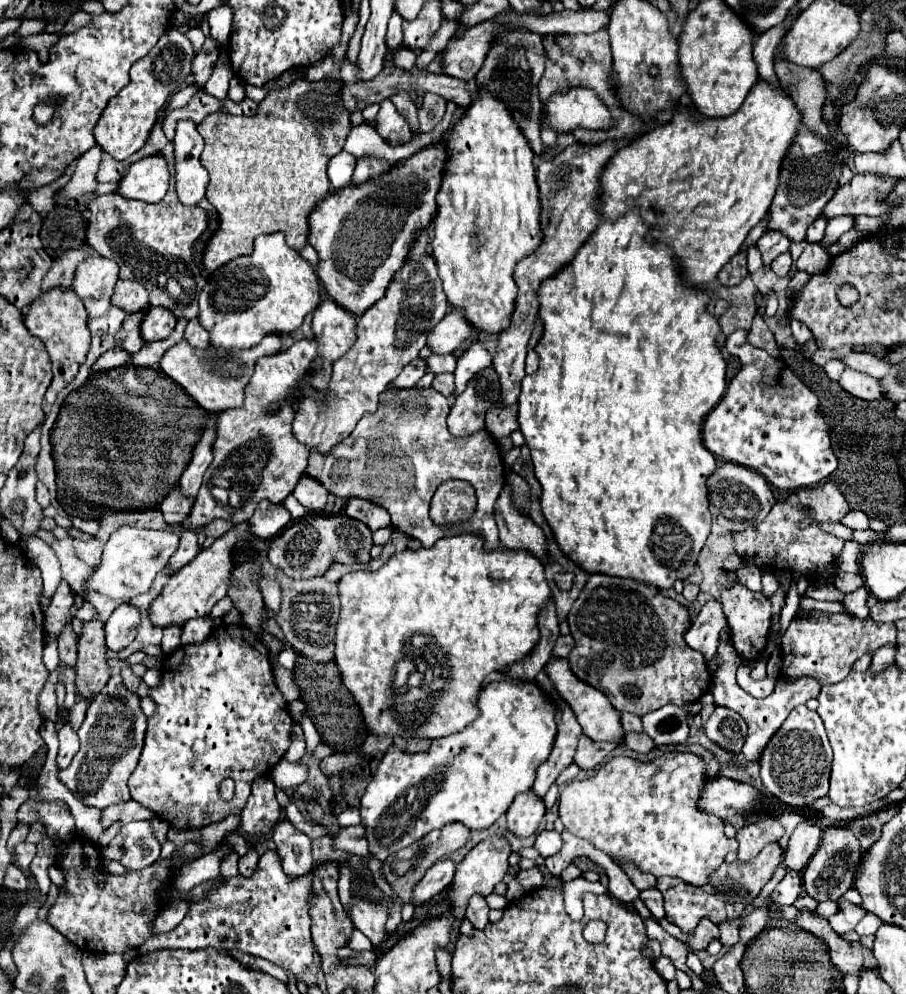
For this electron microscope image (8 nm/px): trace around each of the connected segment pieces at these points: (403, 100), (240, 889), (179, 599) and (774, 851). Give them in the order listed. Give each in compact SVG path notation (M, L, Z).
M395 93L389 97L391 103L397 107L397 111L407 119L413 133L419 133L419 119L417 119L417 105L411 101L409 93Z
M267 851L263 859L259 859L259 865L251 877L231 877L225 879L215 891L209 891L205 899L191 903L191 911L183 919L179 927L175 927L169 933L153 935L149 941L145 941L139 951L157 951L157 949L203 949L203 947L215 947L215 949L239 949L247 951L251 955L269 959L277 963L279 967L291 971L295 977L309 971L309 965L313 963L313 941L311 941L311 919L309 919L309 895L311 895L311 879L313 873L303 875L299 879L289 879L283 869L277 853Z
M247 523L235 525L229 533L219 537L209 549L203 549L189 565L179 569L175 575L169 577L167 585L159 593L159 597L149 605L149 621L151 625L165 629L169 625L183 625L185 621L193 617L205 617L211 613L213 605L227 595L229 589L229 577L233 571L231 563L231 551L241 541L241 537L249 537Z
M769 843L761 849L761 853L747 863L733 861L733 863L721 863L709 877L705 885L691 885L677 879L657 879L657 889L665 897L665 911L667 919L675 923L681 931L693 931L701 919L711 919L715 925L735 921L743 915L745 907L753 903L753 899L761 893L765 883L773 877L775 869L781 863L783 849L779 843Z

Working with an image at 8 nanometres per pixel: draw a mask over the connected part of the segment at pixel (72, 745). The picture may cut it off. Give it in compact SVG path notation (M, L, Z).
M63 725L59 731L59 751L57 751L57 767L59 769L67 769L71 765L71 759L75 757L77 749L79 749L79 741L77 741L77 733L69 731L69 725Z

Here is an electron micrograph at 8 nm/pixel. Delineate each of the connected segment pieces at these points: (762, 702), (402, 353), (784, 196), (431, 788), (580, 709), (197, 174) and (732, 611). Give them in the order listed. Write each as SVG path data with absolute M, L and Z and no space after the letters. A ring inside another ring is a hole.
M717 669L715 675L713 675L713 689L711 689L711 695L713 695L713 701L717 707L727 707L731 711L737 711L749 725L749 735L747 735L747 743L743 747L743 755L745 755L745 761L749 763L759 763L761 759L761 753L765 751L765 745L769 743L769 739L777 733L777 729L783 725L783 721L787 719L787 715L791 713L793 707L805 703L807 699L811 697L817 697L819 691L821 691L821 683L815 681L815 679L797 679L789 685L781 685L781 681L777 681L777 687L775 691L765 698L755 698L745 693L737 681L735 681L735 671L733 669Z
M427 253L415 263L407 263L391 281L385 295L357 319L357 339L353 347L333 363L329 393L319 395L307 385L307 379L303 381L303 401L293 419L293 437L309 449L327 455L331 447L349 437L365 413L377 411L379 395L401 373L401 369L419 355L427 343L429 331L447 315L447 311L449 305L443 289L439 289L435 259ZM413 273L421 275L417 289L409 287Z
M803 127L795 135L789 153L781 161L779 185L773 203L769 207L767 229L783 233L793 243L805 241L807 227L817 217L823 215L823 207L829 203L829 199L837 189L837 179L841 175L841 165L845 163L845 159L847 159L847 151L837 141L825 143Z
M507 679L489 683L477 697L477 709L479 717L475 721L459 733L433 739L427 751L407 753L395 745L387 749L359 805L367 827L365 837L369 841L369 851L375 859L385 861L389 855L423 839L433 829L441 829L449 821L463 823L469 829L489 829L505 809L509 809L517 793L527 793L531 789L537 767L545 763L555 743L555 705L551 705L535 683L511 683Z
M551 657L549 665L545 667L545 673L551 677L555 689L561 693L561 697L573 709L573 713L587 737L591 737L593 741L609 741L615 745L623 743L625 733L621 727L621 713L617 713L617 709L613 709L613 705L609 705L609 701L605 701L605 697L601 693L597 693L597 689L593 689L589 685L581 685L581 681L577 681L577 677L573 677L573 673L569 673L567 659L557 661L555 657Z
M179 121L177 123L177 131L175 131L175 189L177 195L181 199L181 203L185 205L197 205L207 191L207 183L209 183L209 175L203 169L199 155L203 151L203 137L197 133L195 129L197 125L193 121Z
M735 583L731 589L721 589L721 603L731 631L731 643L743 661L755 661L767 645L769 625L771 625L771 601L767 597L755 597L745 585Z

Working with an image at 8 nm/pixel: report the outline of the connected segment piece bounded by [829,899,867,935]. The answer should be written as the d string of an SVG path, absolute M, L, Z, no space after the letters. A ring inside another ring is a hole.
M839 901L839 911L829 917L829 925L837 935L845 935L855 929L855 925L865 917L865 909L849 903L849 901Z

